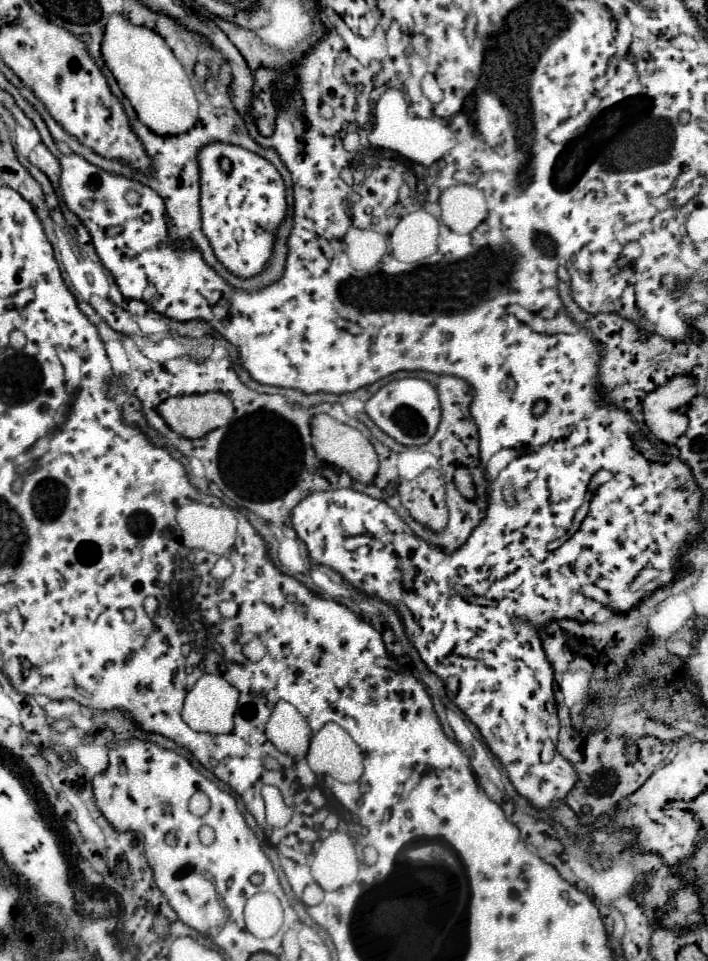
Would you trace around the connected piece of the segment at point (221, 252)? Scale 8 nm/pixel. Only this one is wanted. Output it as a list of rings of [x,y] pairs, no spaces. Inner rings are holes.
[[[222,142],[204,146],[198,154],[198,162],[200,162],[200,186],[202,186],[202,198],[200,198],[202,232],[210,240],[210,246],[214,248],[214,256],[234,276],[240,276],[240,278],[258,276],[260,272],[264,272],[264,268],[268,266],[268,260],[272,258],[272,248],[276,244],[276,232],[286,218],[288,204],[284,196],[286,188],[284,188],[282,176],[266,158],[242,146],[232,146],[232,144],[222,144]],[[222,158],[228,158],[232,162],[232,170],[228,176],[220,170]]]

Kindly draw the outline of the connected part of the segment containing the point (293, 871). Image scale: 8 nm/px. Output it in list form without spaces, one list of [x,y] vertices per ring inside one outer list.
[[[282,858],[282,870],[296,894],[296,898],[302,896],[302,890],[306,888],[306,884],[312,882],[312,874],[310,874],[310,866],[300,866],[288,858]]]

